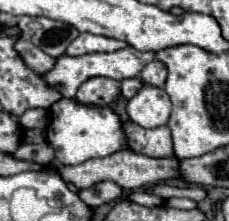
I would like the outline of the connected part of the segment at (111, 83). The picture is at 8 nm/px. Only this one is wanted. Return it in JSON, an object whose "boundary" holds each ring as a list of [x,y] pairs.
{"boundary":[[[91,77],[79,87],[75,99],[83,105],[109,105],[117,97],[119,97],[119,81],[107,77]]]}

